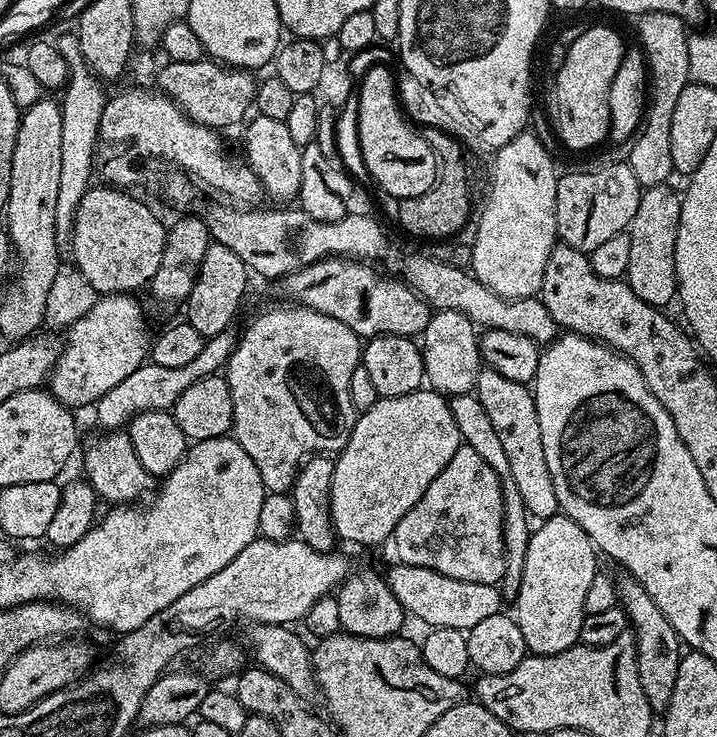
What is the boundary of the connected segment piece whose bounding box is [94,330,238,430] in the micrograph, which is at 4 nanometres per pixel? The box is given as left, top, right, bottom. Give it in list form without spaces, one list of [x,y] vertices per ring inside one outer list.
[[[232,330],[207,337],[198,358],[194,358],[194,362],[186,366],[158,366],[151,362],[138,366],[134,374],[122,378],[122,382],[118,382],[114,390],[102,394],[102,398],[96,401],[94,411],[96,411],[97,422],[102,426],[101,429],[123,429],[132,417],[146,410],[158,410],[159,412],[171,410],[189,386],[194,386],[194,382],[207,376],[217,375],[227,365],[230,354],[236,348],[237,339],[237,333]]]

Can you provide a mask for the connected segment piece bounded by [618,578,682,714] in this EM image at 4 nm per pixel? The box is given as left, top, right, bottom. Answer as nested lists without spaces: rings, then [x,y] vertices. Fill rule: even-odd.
[[[624,578],[618,584],[618,604],[628,616],[630,631],[636,637],[636,657],[638,658],[638,678],[642,682],[642,694],[646,694],[646,702],[650,702],[653,713],[663,713],[670,702],[670,694],[674,694],[674,682],[678,678],[678,666],[682,655],[680,636],[666,622],[666,614],[654,606],[654,598],[646,594],[637,580]]]

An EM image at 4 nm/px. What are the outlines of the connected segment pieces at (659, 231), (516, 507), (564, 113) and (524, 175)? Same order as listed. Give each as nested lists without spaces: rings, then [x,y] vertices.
[[[659,184],[641,191],[638,210],[626,229],[630,238],[630,262],[626,273],[626,283],[642,302],[663,309],[677,299],[676,263],[674,246],[678,242],[678,222],[680,221],[680,202],[682,196],[668,184]]]
[[[467,392],[451,397],[448,400],[448,405],[450,406],[450,414],[454,414],[454,422],[458,426],[461,441],[467,448],[474,450],[474,454],[478,454],[478,458],[482,458],[482,462],[486,462],[486,466],[490,466],[490,470],[494,470],[494,474],[498,474],[500,479],[502,502],[504,503],[502,506],[502,542],[504,543],[506,570],[504,571],[504,579],[500,581],[498,587],[503,599],[512,602],[515,601],[520,589],[522,566],[526,562],[526,546],[530,542],[534,528],[533,525],[528,525],[530,517],[522,502],[522,494],[518,491],[513,476],[510,475],[510,461],[506,458],[502,441],[498,438],[489,416],[486,415],[482,402],[478,402],[478,398],[473,393]]]
[[[596,24],[593,28],[577,31],[574,42],[566,54],[566,62],[555,69],[556,76],[556,132],[568,148],[584,152],[595,144],[609,139],[610,107],[607,95],[614,74],[622,62],[626,42],[612,28]]]
[[[532,130],[519,132],[506,146],[497,148],[494,159],[492,189],[476,224],[476,237],[470,240],[470,272],[490,291],[507,300],[535,297],[542,286],[546,258],[550,258],[550,250],[558,243],[556,164]]]

